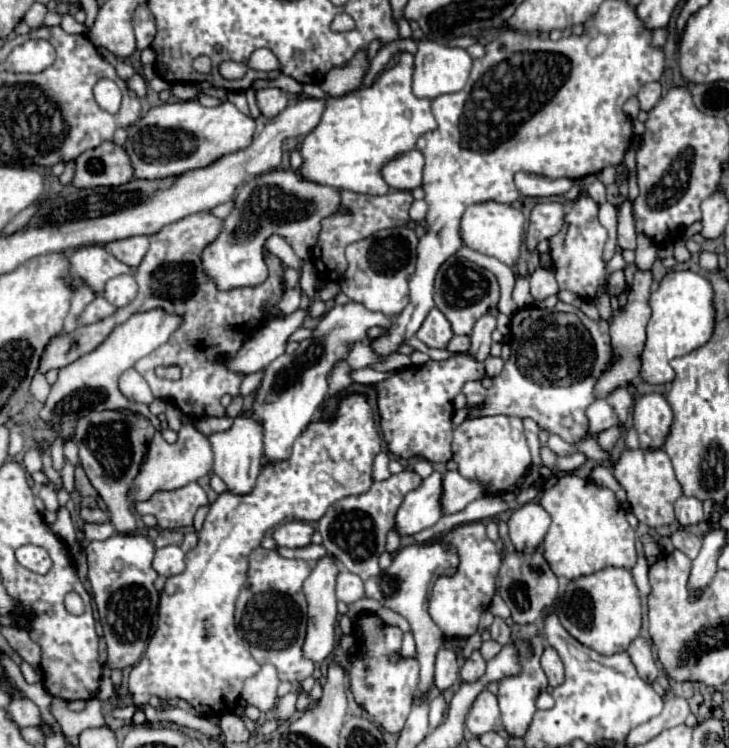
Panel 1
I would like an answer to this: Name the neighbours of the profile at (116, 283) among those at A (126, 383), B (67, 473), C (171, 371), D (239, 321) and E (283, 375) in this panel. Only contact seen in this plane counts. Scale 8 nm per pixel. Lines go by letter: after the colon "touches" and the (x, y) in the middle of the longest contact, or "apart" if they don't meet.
A: apart
B: apart
C: apart
D: touches (135, 296)
E: apart

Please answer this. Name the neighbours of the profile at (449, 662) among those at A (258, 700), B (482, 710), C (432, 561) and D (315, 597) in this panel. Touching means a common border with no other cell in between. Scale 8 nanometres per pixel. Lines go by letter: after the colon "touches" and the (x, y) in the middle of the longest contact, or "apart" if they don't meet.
A: apart
B: apart
C: touches (434, 664)
D: apart

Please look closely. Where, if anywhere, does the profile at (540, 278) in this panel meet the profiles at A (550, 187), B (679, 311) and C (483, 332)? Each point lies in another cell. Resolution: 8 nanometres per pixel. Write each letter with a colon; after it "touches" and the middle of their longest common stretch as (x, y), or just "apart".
A: apart
B: apart
C: apart

